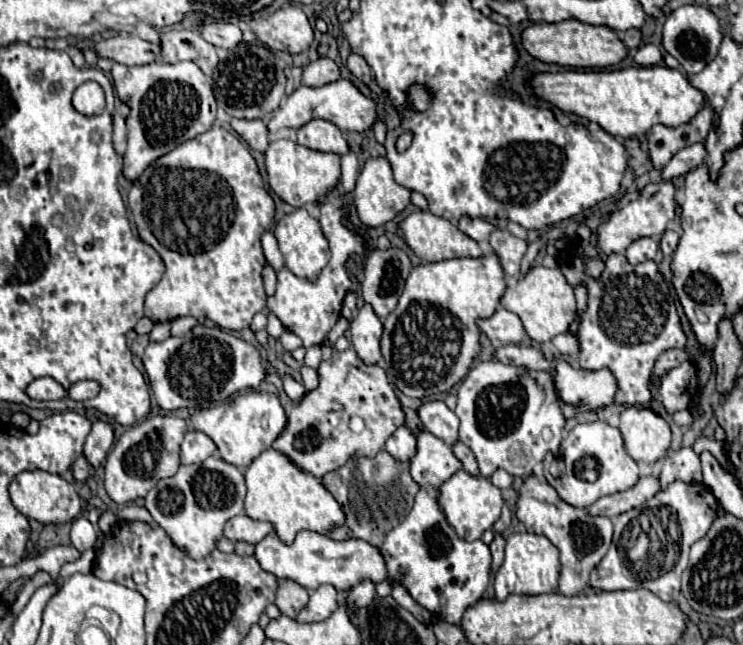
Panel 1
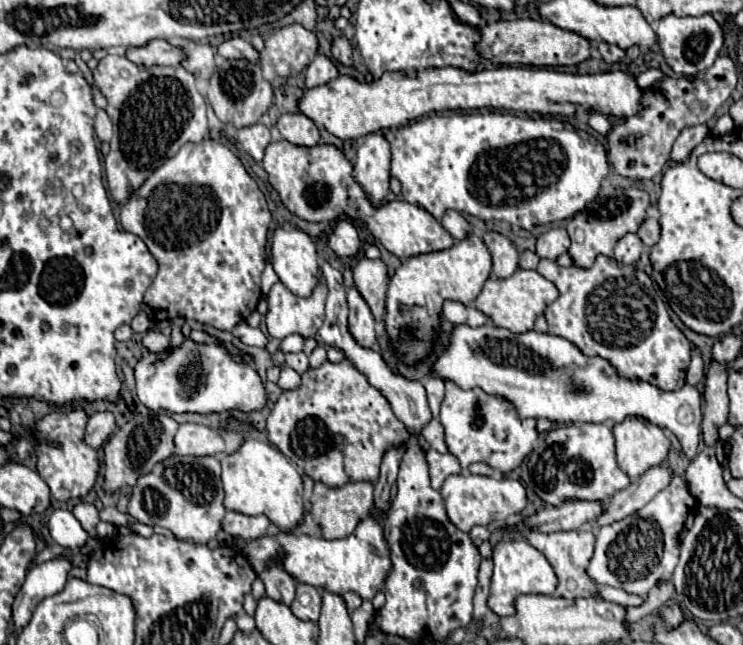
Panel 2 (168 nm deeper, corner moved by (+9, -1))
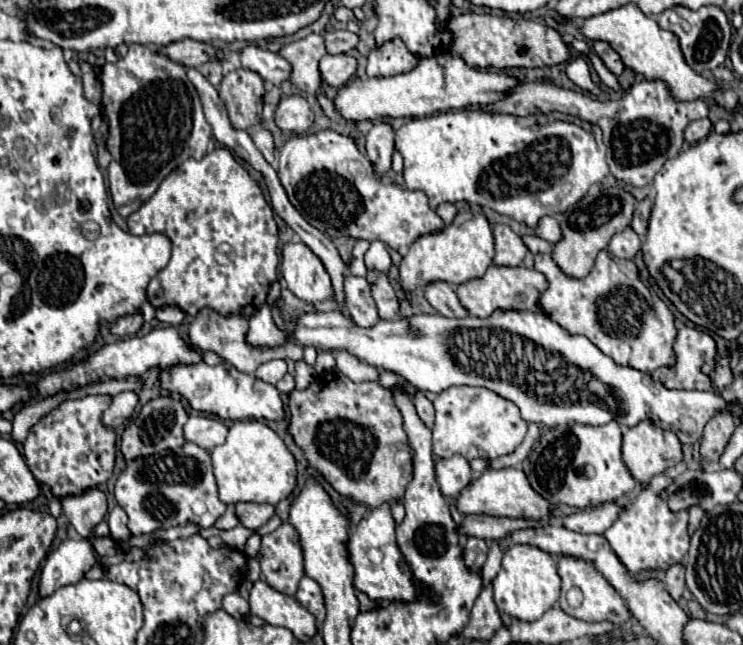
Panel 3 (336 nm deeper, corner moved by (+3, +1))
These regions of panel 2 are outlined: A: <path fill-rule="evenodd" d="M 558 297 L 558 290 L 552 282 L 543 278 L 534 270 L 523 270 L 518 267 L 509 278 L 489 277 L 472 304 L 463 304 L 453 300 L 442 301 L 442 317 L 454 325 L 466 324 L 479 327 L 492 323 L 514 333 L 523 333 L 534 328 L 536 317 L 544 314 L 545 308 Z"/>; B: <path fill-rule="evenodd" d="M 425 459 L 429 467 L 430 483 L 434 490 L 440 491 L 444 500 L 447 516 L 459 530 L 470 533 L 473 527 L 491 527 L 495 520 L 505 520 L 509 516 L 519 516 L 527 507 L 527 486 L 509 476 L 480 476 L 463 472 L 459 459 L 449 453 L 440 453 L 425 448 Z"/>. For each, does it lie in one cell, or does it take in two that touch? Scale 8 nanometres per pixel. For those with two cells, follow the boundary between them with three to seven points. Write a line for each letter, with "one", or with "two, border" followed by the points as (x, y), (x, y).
A: two, border (473, 303), (482, 313), (490, 322)
B: two, border (463, 472), (449, 475), (443, 481), (440, 491)

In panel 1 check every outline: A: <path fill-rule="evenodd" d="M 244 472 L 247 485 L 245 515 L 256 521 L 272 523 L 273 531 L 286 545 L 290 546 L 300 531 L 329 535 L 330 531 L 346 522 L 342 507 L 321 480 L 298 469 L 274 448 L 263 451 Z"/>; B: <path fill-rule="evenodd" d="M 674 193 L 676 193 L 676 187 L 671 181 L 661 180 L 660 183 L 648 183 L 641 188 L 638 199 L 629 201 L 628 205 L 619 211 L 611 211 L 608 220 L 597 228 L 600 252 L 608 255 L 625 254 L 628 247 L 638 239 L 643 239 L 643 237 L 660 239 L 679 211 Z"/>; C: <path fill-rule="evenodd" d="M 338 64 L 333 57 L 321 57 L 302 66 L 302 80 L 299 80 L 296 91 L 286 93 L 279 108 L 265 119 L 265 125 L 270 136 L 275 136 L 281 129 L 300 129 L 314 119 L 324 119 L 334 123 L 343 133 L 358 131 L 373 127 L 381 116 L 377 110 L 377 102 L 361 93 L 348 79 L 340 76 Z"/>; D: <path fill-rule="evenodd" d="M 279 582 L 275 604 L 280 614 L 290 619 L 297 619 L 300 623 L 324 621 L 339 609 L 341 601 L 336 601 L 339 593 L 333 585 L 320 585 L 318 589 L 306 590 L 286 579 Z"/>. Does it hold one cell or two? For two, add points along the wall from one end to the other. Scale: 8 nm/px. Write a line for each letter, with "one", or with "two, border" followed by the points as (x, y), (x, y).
A: one
B: one
C: two, border (340, 78), (320, 86), (299, 84)
D: two, border (309, 590), (307, 602), (297, 614), (297, 618)

